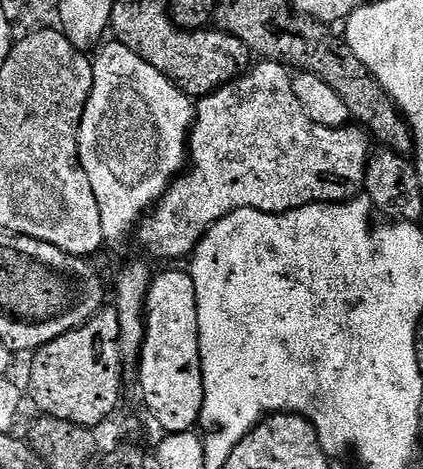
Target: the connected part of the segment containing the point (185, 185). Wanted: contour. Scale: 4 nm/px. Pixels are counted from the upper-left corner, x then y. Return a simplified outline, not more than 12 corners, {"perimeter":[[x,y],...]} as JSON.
{"perimeter":[[280,62],[197,103],[141,219],[193,255],[224,216],[363,193],[371,135],[316,124]]}

